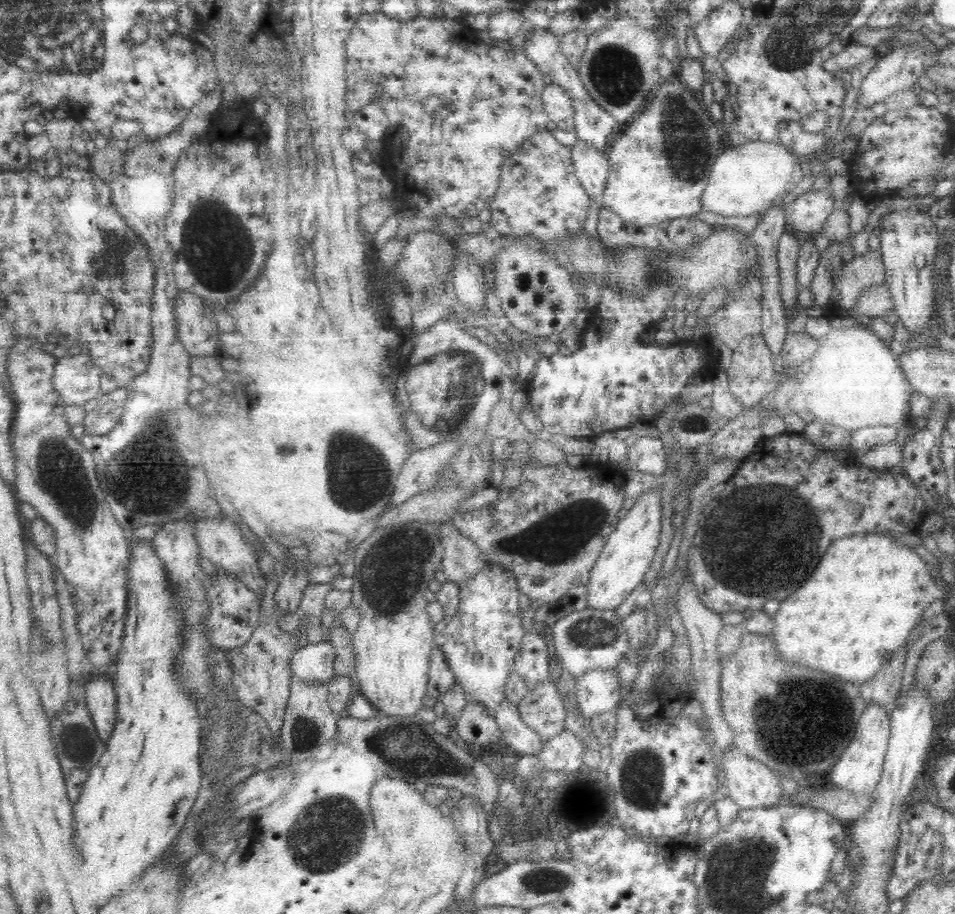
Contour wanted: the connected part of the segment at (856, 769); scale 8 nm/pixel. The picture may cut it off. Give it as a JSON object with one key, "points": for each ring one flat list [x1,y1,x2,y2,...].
{"points":[[865,704,861,710,859,720,857,721,856,731,849,743,848,749,844,750,841,758,834,764,832,770,828,773,823,782,833,787,842,787,852,790,858,795,866,793,874,793,878,782,880,782,886,754,889,746,889,738,891,732,890,707,879,706,878,704]]}

